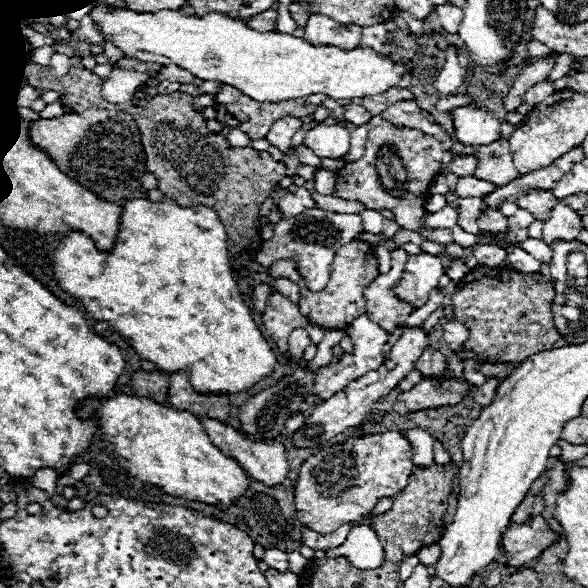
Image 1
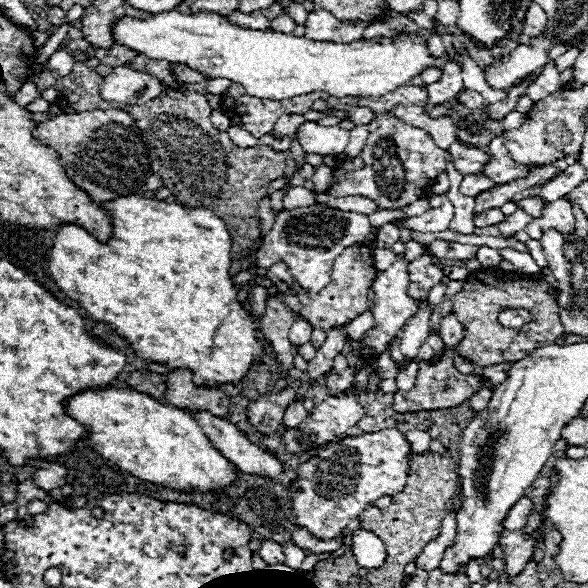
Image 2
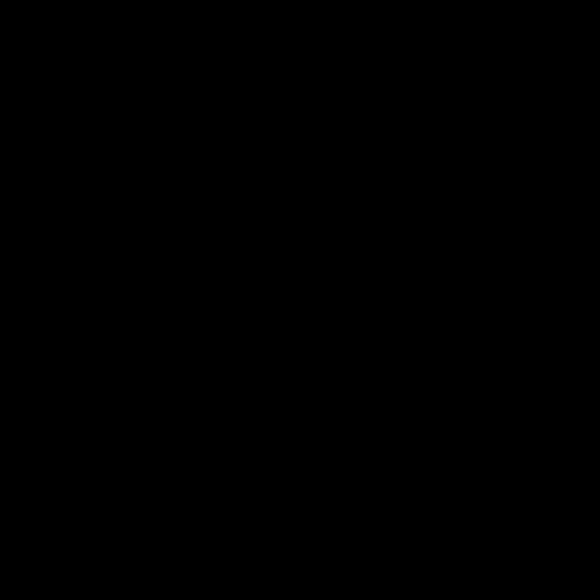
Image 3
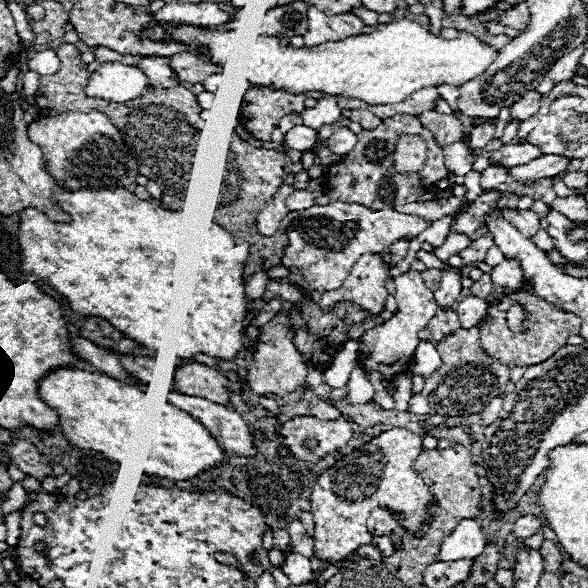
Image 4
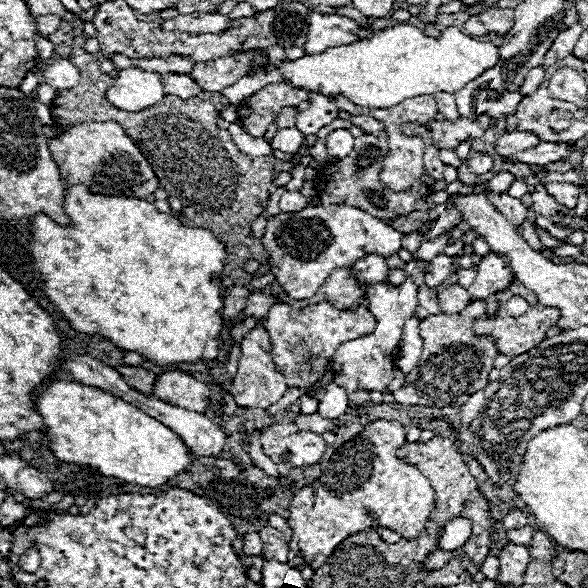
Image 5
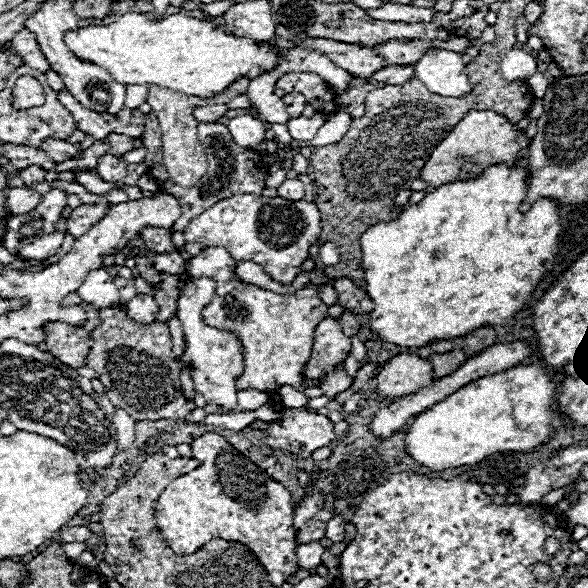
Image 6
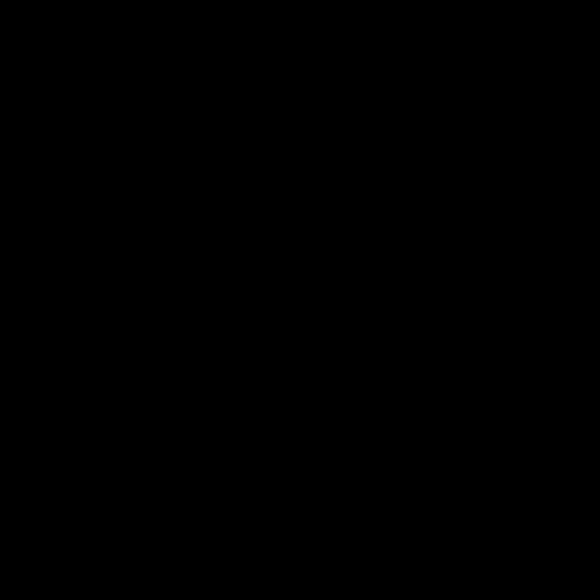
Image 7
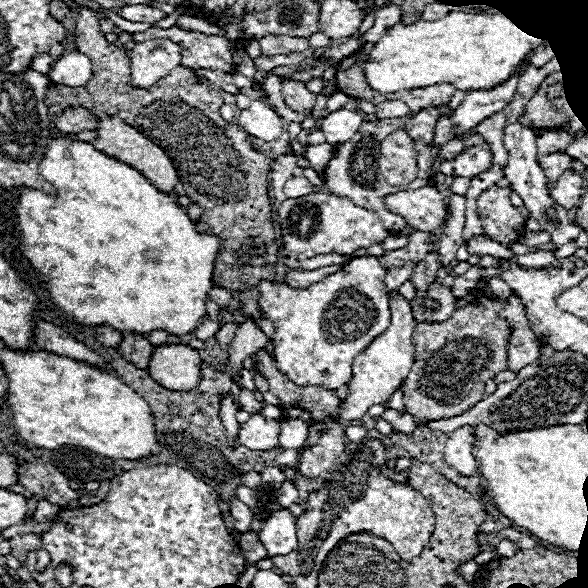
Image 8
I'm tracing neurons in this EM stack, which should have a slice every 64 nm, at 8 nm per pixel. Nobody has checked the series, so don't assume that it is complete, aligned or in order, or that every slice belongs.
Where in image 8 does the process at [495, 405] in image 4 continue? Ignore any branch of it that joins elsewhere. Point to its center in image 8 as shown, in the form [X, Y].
[459, 452]

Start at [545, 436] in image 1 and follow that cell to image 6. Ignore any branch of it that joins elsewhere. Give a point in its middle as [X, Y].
[42, 397]

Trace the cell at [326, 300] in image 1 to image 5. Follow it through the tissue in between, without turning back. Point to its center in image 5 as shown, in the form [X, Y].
[340, 289]

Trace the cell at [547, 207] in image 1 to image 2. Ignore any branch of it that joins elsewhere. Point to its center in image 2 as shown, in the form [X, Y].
[534, 205]

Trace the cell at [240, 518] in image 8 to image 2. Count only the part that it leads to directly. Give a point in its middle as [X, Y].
[272, 554]

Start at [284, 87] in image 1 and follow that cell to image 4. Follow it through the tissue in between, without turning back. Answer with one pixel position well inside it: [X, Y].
[382, 68]

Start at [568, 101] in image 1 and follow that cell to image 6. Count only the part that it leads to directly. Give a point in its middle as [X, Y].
[52, 121]

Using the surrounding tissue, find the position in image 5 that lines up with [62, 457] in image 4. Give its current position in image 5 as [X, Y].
[58, 473]

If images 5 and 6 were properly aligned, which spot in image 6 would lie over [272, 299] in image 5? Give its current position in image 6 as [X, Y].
[310, 289]

